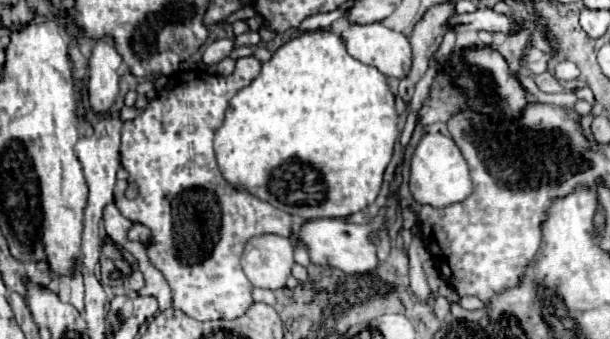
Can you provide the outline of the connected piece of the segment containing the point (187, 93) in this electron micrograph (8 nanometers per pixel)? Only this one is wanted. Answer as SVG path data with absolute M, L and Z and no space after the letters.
M248 56L236 60L236 70L230 76L208 74L198 68L178 72L166 82L166 86L174 88L158 90L156 98L148 102L146 110L136 120L124 122L122 128L122 166L128 170L130 180L138 184L138 198L128 200L124 196L128 182L118 182L114 190L116 206L128 220L150 228L152 242L146 246L146 254L154 268L158 268L170 284L172 306L196 320L234 320L246 314L248 308L254 304L254 298L252 286L240 268L240 256L244 252L244 246L254 236L288 236L292 232L290 214L254 198L248 192L232 188L222 178L212 148L214 132L222 126L228 102L240 88L248 86L258 76L260 66L260 60Z

